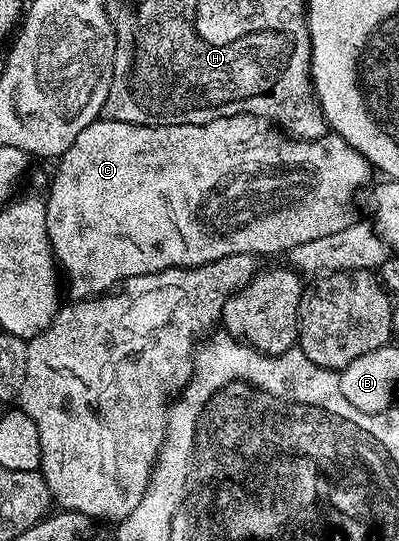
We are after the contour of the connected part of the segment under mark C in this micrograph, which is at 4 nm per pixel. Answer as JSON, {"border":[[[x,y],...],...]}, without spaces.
{"border":[[[235,114],[232,118],[218,118],[217,120],[209,120],[205,124],[173,124],[172,126],[138,126],[137,124],[129,124],[128,122],[109,122],[100,120],[89,124],[89,128],[85,128],[85,132],[80,132],[77,140],[73,140],[73,144],[69,144],[69,148],[57,160],[59,166],[55,170],[55,175],[51,178],[51,187],[45,193],[45,228],[47,229],[47,244],[52,254],[55,256],[58,269],[61,271],[62,277],[65,279],[65,290],[72,295],[75,300],[85,298],[94,298],[100,294],[106,294],[114,291],[121,283],[133,276],[145,276],[153,272],[161,272],[169,268],[189,268],[190,266],[200,266],[201,264],[209,264],[213,260],[219,260],[221,256],[233,256],[234,254],[253,254],[262,256],[262,254],[283,254],[286,255],[293,248],[297,248],[297,244],[309,244],[309,240],[321,240],[321,236],[329,236],[333,232],[341,232],[341,228],[347,225],[351,214],[351,201],[355,198],[355,193],[370,180],[373,175],[373,167],[370,162],[365,160],[365,156],[361,156],[361,152],[357,152],[357,148],[353,148],[340,134],[328,132],[321,138],[314,138],[308,142],[302,140],[290,140],[291,142],[279,142],[272,152],[271,158],[258,158],[255,150],[251,146],[255,146],[259,142],[259,130],[255,126],[243,126],[245,122],[244,115]]]}

